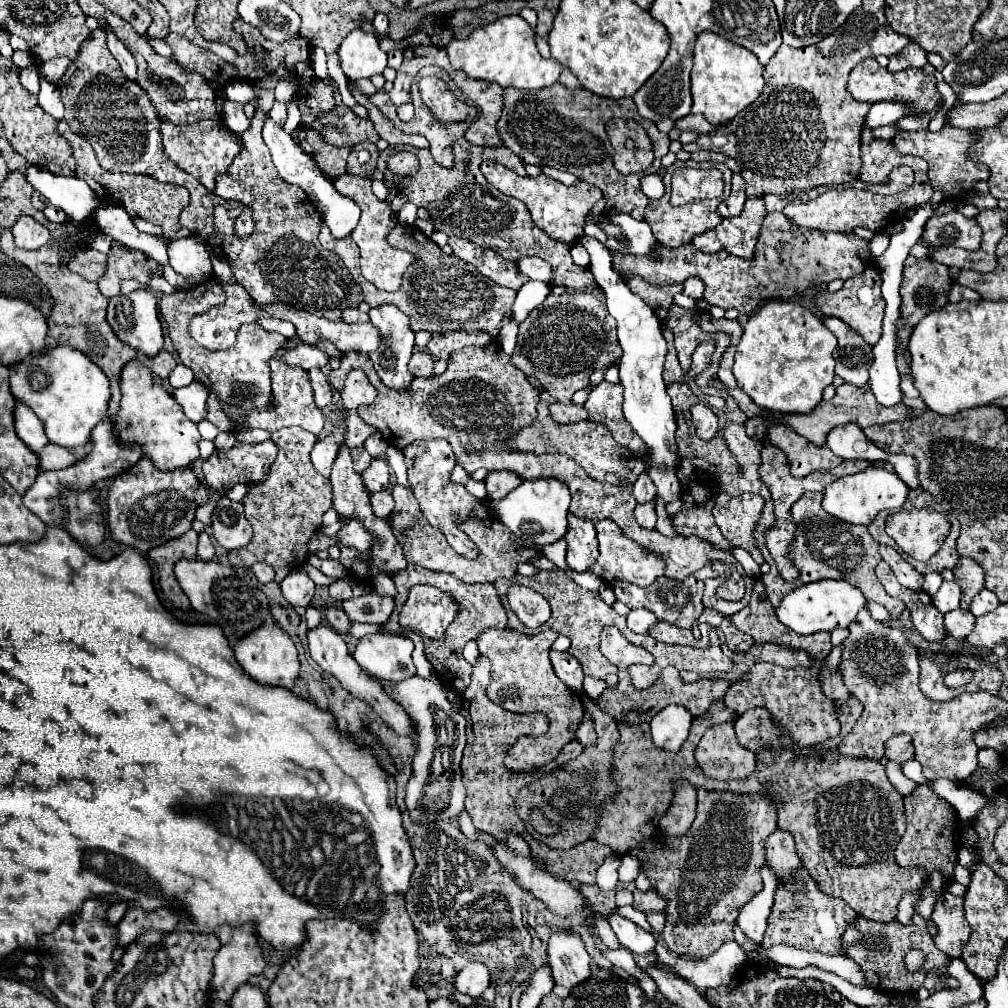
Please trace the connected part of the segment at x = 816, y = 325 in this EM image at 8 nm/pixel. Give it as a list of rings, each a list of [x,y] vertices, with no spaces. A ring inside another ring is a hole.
[[[770,301],[748,319],[744,335],[736,347],[732,371],[738,387],[744,389],[758,407],[772,413],[810,413],[820,403],[822,391],[834,379],[834,347],[836,337],[810,309],[790,301]]]

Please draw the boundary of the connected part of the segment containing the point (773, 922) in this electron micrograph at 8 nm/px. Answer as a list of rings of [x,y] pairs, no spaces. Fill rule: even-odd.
[[[800,867],[790,879],[784,879],[774,893],[774,907],[768,917],[768,929],[762,945],[772,947],[776,943],[788,943],[806,951],[820,951],[820,947],[824,947],[822,951],[828,955],[844,955],[840,937],[854,921],[854,915],[856,913],[848,903],[826,895],[810,877],[806,867]]]

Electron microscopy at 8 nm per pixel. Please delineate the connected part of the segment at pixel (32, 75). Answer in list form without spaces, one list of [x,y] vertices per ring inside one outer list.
[[[30,65],[30,67],[26,67],[26,69],[20,71],[20,83],[32,95],[38,95],[38,91],[40,91],[40,87],[38,87],[40,85],[40,79],[38,79],[38,71],[36,71],[34,65]]]

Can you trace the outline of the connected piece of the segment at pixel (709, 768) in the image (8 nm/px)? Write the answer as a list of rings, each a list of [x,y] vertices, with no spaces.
[[[696,745],[694,755],[712,779],[746,779],[754,771],[754,753],[742,745]]]

